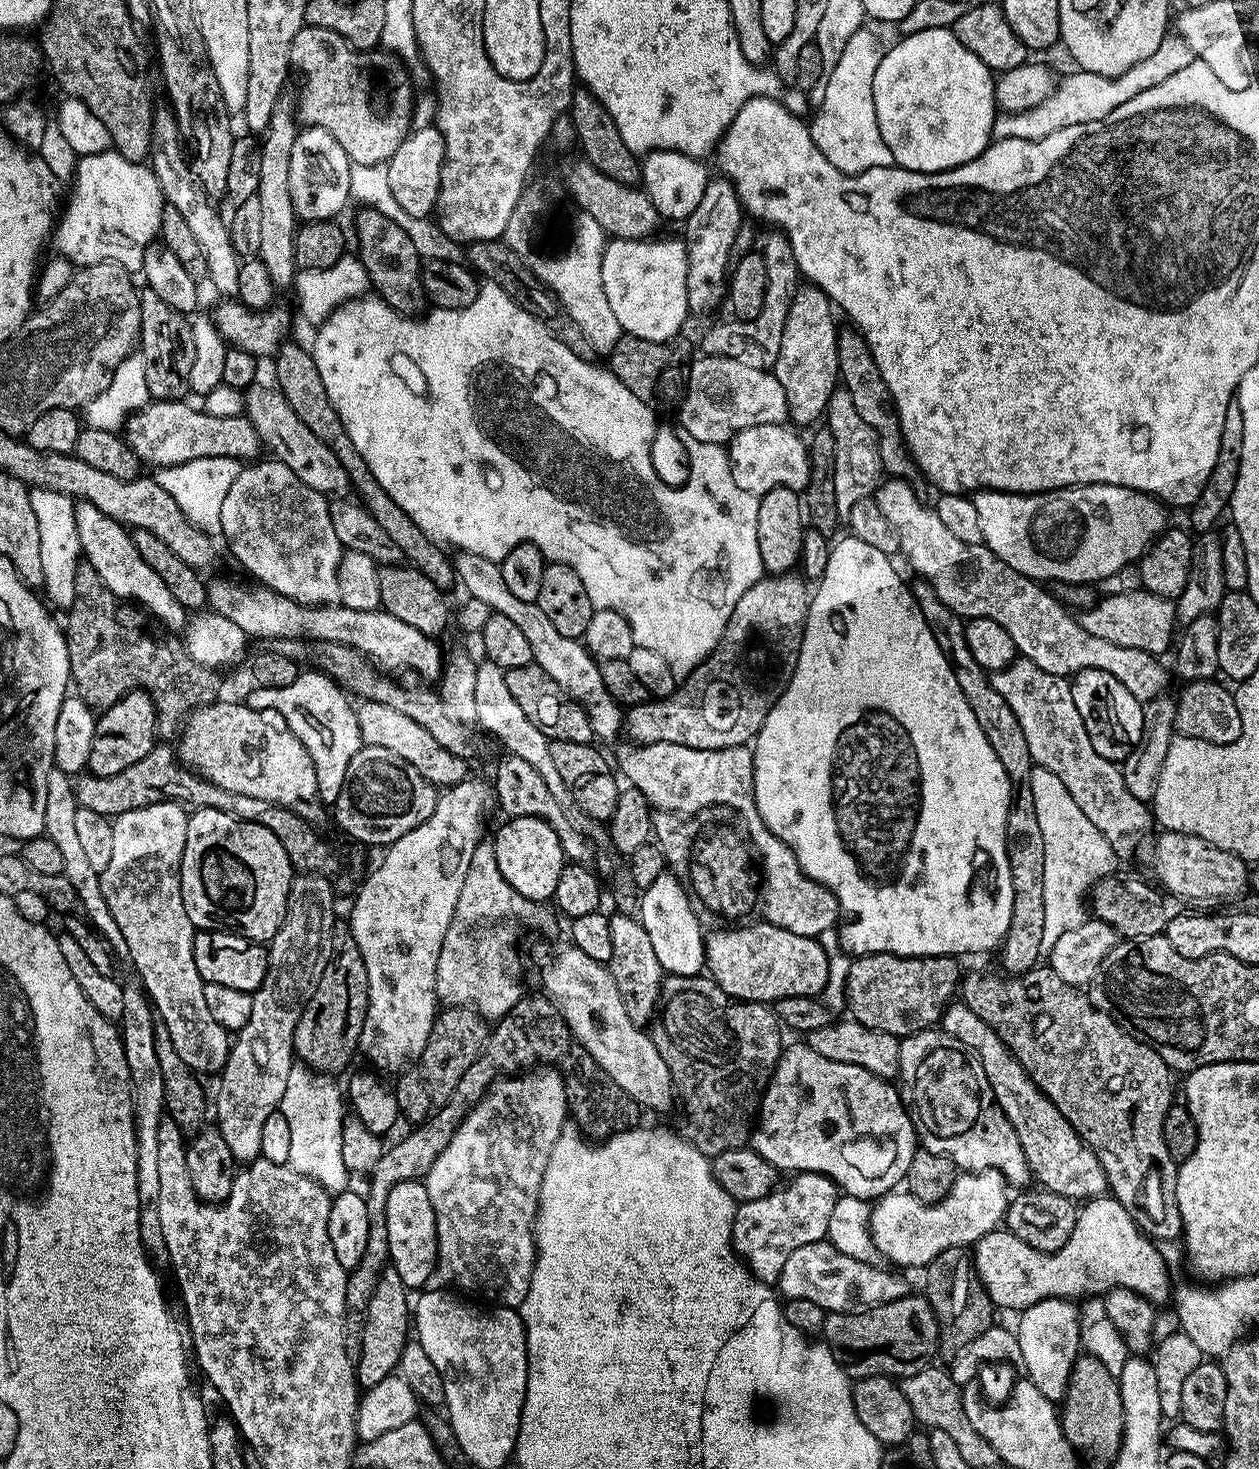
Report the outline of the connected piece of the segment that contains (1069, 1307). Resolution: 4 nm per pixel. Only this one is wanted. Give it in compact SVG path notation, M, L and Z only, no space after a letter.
M1052 1296L1019 1313L1020 1321L1014 1324L1018 1346L1022 1349L1023 1371L1046 1399L1063 1401L1068 1389L1068 1379L1077 1356L1082 1352L1082 1323L1080 1312L1071 1300Z

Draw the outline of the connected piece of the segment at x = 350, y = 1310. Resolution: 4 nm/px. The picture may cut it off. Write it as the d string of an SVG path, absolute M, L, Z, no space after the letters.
M544 994L538 996L521 995L520 1000L499 1020L488 1033L484 1050L466 1074L458 1078L454 1094L445 1104L439 1105L427 1120L420 1121L414 1130L408 1130L401 1140L389 1143L384 1153L370 1173L372 1181L368 1184L366 1199L370 1214L370 1239L366 1242L366 1254L362 1262L348 1272L346 1282L346 1312L344 1314L344 1345L346 1354L352 1361L360 1358L362 1350L362 1330L364 1329L364 1311L370 1306L374 1286L384 1268L389 1267L388 1243L386 1242L386 1196L398 1182L423 1180L434 1158L446 1150L450 1138L466 1118L466 1114L481 1100L493 1083L505 1076L514 1076L537 1066L555 1066L564 1079L564 1089L568 1095L568 1111L575 1127L585 1137L600 1142L613 1134L628 1134L641 1123L642 1107L625 1090L622 1090L603 1072L598 1062L572 1036L566 1022L560 1017L559 1010Z

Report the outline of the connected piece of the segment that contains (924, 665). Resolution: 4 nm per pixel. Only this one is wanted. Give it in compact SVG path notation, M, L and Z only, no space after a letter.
M848 534L845 540L835 541L830 550L830 562L826 562L826 574L815 585L808 602L808 617L802 638L802 650L798 654L798 666L794 678L786 686L782 698L766 714L766 722L762 722L762 730L757 734L752 748L752 797L756 803L762 822L774 835L781 837L790 846L794 858L798 858L798 866L811 880L824 884L836 895L840 902L840 944L845 953L853 957L867 956L869 952L889 952L895 956L954 956L963 958L967 952L992 952L999 949L1004 940L1006 930L1010 930L1010 910L1014 910L1014 886L1010 882L1010 862L1006 850L1006 814L1012 801L1012 783L1008 781L1002 762L998 762L998 754L986 742L986 734L982 734L982 726L978 726L978 718L974 718L974 710L970 710L970 702L964 700L962 690L958 687L958 678L954 678L954 670L942 654L938 642L934 642L934 634L930 634L930 626L926 626L926 618L922 618L922 610L918 610L916 600L912 597L912 589L902 577L896 573L893 557L882 554L882 550L869 546L858 537Z

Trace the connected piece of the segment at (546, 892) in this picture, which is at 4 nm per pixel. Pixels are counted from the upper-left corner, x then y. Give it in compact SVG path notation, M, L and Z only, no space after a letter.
M514 816L503 821L505 824L496 832L494 847L496 849L496 861L498 870L502 870L502 878L522 894L522 898L546 902L552 900L554 890L558 890L558 874L562 874L566 863L566 857L562 846L558 842L558 834L542 818L537 816Z

